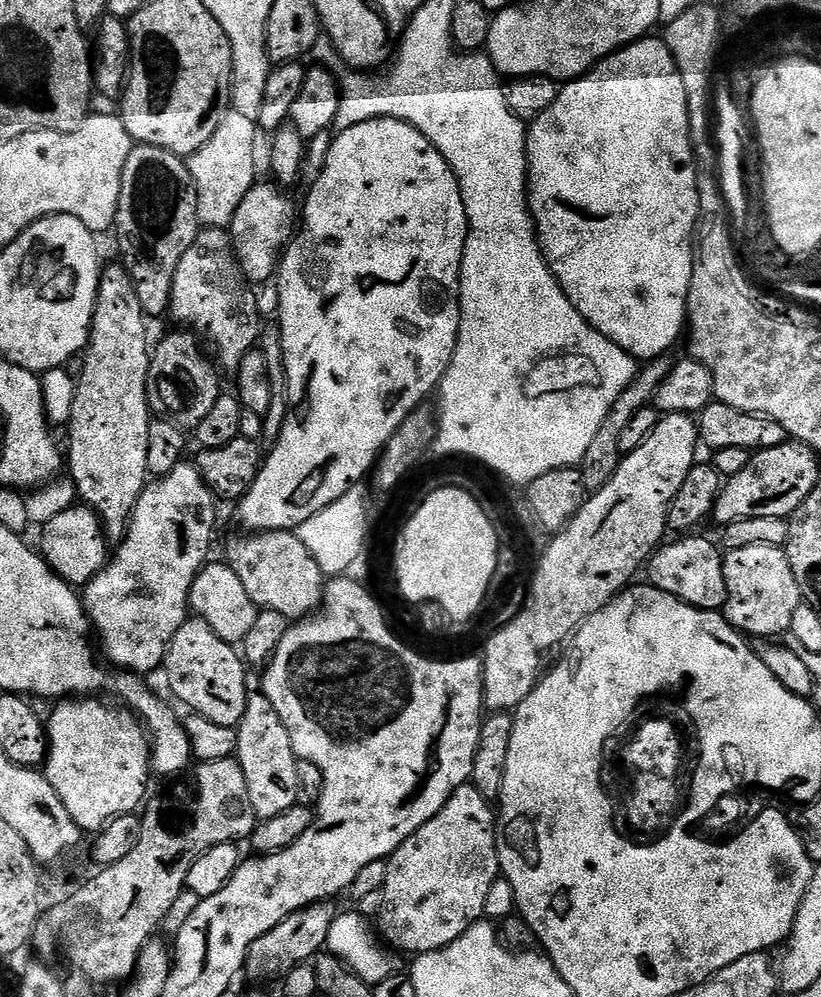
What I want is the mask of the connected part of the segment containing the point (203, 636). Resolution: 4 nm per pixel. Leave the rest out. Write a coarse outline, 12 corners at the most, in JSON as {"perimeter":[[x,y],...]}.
{"perimeter":[[199,618],[162,665],[189,713],[239,726],[250,695],[241,653]]}

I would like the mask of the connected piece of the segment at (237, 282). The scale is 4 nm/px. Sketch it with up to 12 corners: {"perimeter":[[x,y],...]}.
{"perimeter":[[204,228],[182,254],[170,316],[236,370],[260,304],[231,235]]}

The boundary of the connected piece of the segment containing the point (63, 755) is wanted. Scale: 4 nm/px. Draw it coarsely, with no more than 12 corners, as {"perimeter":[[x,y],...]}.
{"perimeter":[[68,698],[42,771],[81,833],[133,815],[152,750],[135,712]]}

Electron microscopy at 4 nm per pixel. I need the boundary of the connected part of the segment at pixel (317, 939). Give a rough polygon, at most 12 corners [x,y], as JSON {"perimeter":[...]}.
{"perimeter":[[335,903],[311,904],[248,951],[252,980],[283,978],[325,951]]}

